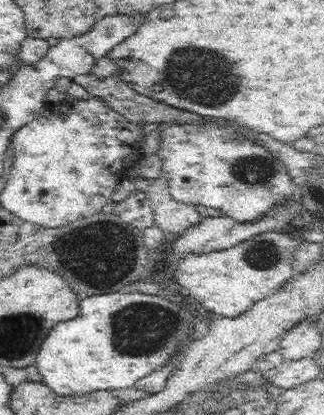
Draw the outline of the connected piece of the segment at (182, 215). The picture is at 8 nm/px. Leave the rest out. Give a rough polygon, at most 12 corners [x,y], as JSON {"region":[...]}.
{"region":[[163,178],[148,181],[154,224],[180,233],[201,220],[172,198]]}

